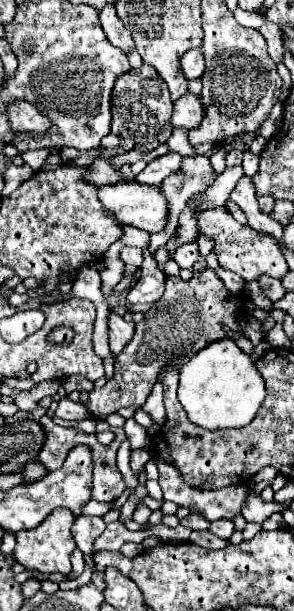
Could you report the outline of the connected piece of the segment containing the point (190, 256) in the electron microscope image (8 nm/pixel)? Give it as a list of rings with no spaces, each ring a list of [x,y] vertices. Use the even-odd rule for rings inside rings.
[[[189,242],[179,246],[173,252],[173,260],[179,264],[179,268],[195,268],[199,262],[199,246],[197,242]]]

